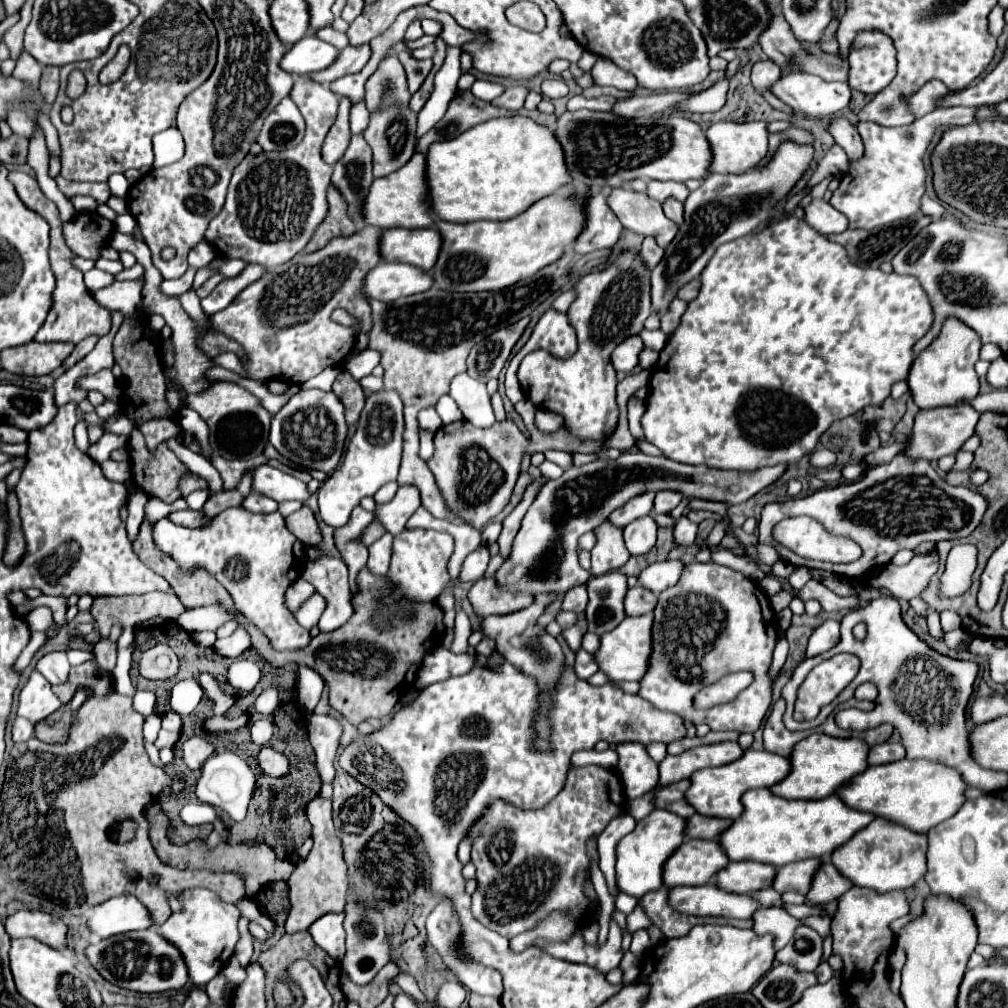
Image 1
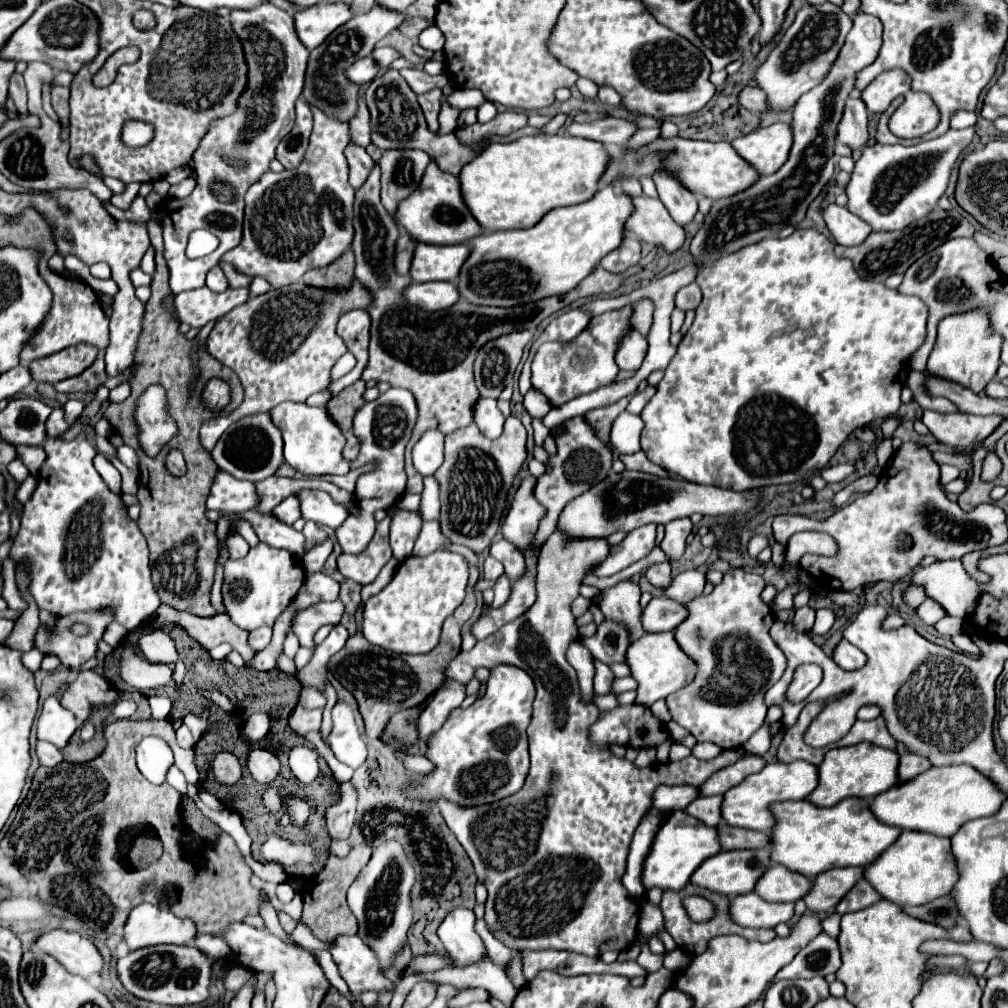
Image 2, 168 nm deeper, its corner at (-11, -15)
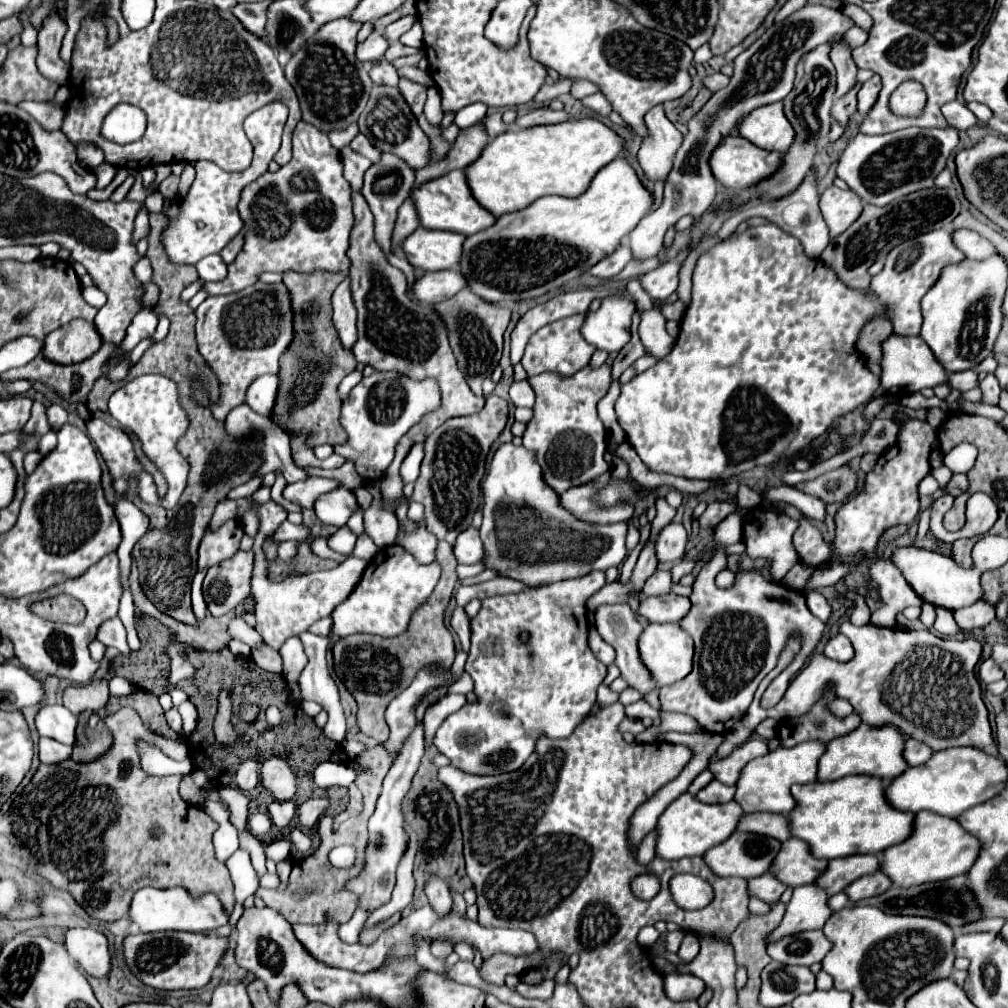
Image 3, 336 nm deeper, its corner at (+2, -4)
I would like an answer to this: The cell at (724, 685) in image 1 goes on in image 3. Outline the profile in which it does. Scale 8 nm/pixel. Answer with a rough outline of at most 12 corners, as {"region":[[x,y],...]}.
{"region":[[842,619],[854,659],[816,653],[780,703],[748,713],[808,713],[828,681],[862,723],[934,751],[998,757],[976,637]]}

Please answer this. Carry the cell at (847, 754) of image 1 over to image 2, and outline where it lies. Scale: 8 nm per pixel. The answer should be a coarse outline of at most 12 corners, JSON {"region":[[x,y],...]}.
{"region":[[871,742],[833,748],[809,800],[873,800],[899,784],[899,754]]}

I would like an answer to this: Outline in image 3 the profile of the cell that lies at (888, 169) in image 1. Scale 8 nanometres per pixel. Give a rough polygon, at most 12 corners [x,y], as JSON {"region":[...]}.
{"region":[[958,129],[858,133],[836,175],[868,205],[934,187]]}

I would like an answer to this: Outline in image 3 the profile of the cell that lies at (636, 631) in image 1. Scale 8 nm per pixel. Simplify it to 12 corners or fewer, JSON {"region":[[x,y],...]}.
{"region":[[648,623],[640,659],[656,685],[692,671],[694,643],[678,623]]}

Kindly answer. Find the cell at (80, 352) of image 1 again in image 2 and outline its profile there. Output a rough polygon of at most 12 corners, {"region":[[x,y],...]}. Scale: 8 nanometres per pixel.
{"region":[[99,356],[83,374],[55,382],[63,394],[93,394],[107,380],[105,360]]}

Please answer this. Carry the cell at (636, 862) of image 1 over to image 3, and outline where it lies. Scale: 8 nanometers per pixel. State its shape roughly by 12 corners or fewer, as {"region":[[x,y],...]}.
{"region":[[682,793],[660,815],[656,857],[696,857],[728,839],[734,801],[706,805]]}

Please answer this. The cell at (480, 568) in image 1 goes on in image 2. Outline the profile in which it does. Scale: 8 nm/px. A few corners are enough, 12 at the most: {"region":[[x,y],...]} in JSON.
{"region":[[493,556],[483,562],[483,578],[495,582],[503,574],[503,564]]}

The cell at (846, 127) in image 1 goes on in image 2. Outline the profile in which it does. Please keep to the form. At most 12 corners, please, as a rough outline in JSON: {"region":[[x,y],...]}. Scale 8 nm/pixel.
{"region":[[847,98],[837,140],[851,150],[869,138],[867,106]]}

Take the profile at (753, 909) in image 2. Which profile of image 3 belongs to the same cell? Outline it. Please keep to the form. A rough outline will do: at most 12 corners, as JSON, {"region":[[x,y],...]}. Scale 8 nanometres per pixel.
{"region":[[768,873],[748,881],[748,895],[768,905],[780,901],[786,885]]}

